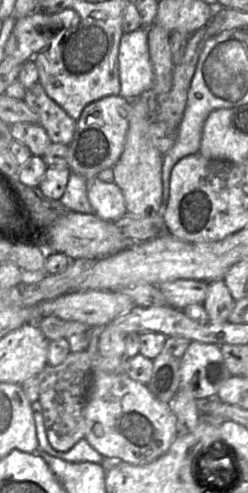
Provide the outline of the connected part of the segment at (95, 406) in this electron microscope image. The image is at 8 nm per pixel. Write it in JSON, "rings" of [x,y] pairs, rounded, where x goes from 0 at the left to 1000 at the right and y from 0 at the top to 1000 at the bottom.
{"rings":[[[379,748],[363,763],[351,815],[339,830],[347,892],[423,929],[484,931],[532,943],[601,941],[685,909],[718,884],[714,848],[677,817],[637,811],[601,787],[528,769],[516,759],[464,759]]]}

